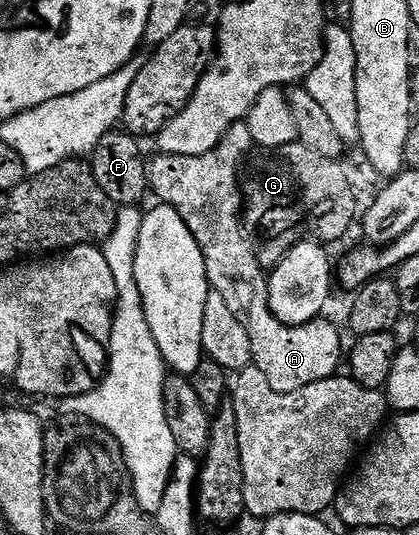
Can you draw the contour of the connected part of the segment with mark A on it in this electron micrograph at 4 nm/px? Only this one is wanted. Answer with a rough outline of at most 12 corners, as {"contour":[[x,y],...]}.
{"contour":[[237,121],[208,155],[158,155],[148,185],[203,252],[272,391],[335,376],[327,319],[285,325],[243,221]]}

